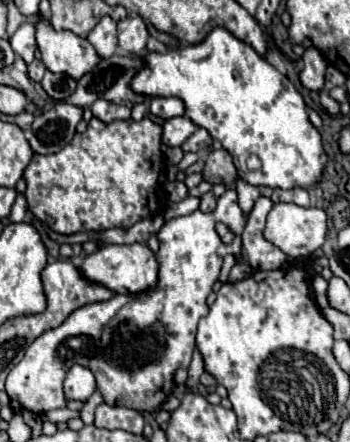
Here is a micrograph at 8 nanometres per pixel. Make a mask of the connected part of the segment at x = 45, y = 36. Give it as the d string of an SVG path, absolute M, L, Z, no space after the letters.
M38 21L36 41L42 53L42 63L52 73L68 73L68 77L80 81L88 69L94 69L100 63L96 49L82 37L76 37L70 31L54 31L48 23Z

